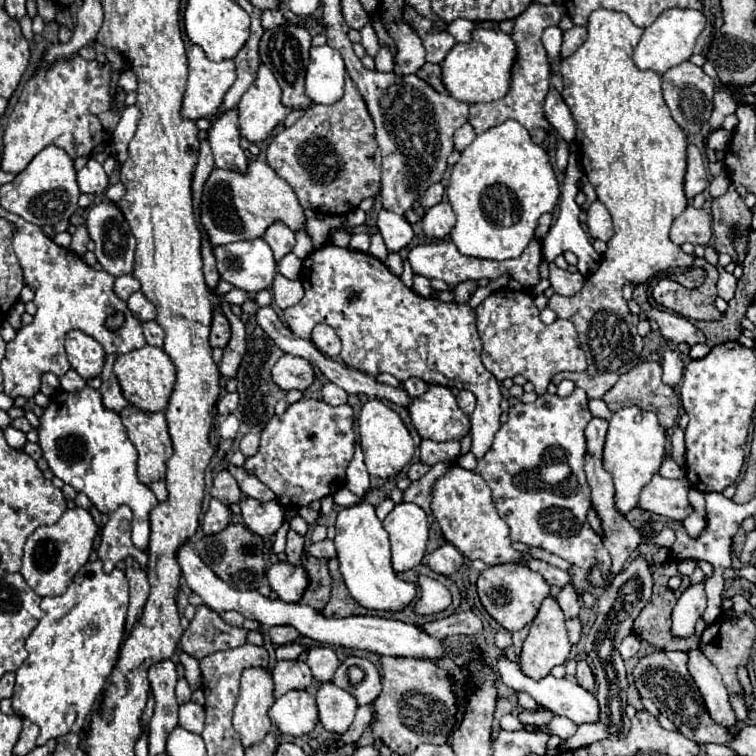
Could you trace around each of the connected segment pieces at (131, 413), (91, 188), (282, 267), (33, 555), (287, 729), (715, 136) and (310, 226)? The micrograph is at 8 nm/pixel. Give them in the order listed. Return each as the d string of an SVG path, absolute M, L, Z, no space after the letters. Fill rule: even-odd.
M127 406L121 412L123 426L129 432L129 440L139 452L137 476L143 484L151 484L165 478L165 462L173 454L173 444L167 432L167 420L163 412L143 412L135 406Z
M87 162L77 172L77 182L79 182L81 192L85 194L103 194L105 188L109 186L109 178L105 182L105 170L99 162Z
M287 254L281 262L279 262L279 272L285 276L285 278L291 278L291 280L297 280L299 278L299 270L301 270L301 260L295 256L295 254Z
M83 508L67 510L55 524L39 526L25 542L21 576L39 596L59 596L67 590L73 576L89 560L91 544L97 534L97 526L91 514Z
M291 690L277 698L269 710L269 720L281 734L305 736L319 722L315 696L307 690Z
M717 130L709 136L707 140L707 146L713 148L713 150L727 150L727 146L731 144L731 132L729 130Z
M325 216L325 220L317 220L317 218L307 218L303 228L305 232L311 236L313 240L313 246L319 248L325 240L327 240L327 234L333 226L343 226L345 224L345 216Z

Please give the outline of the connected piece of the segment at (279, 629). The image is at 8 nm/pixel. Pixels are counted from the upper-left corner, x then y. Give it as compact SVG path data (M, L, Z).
M271 626L269 628L269 636L271 636L273 644L281 646L281 644L295 642L299 638L299 632L293 626Z

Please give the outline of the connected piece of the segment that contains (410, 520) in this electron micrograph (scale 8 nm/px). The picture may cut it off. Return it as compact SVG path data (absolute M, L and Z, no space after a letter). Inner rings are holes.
M409 502L397 504L383 520L391 540L391 566L395 572L411 570L421 564L427 546L427 514Z

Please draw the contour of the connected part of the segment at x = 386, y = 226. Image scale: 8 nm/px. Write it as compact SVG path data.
M385 208L379 210L377 228L379 228L389 252L399 252L401 248L405 248L413 240L411 224L403 216L389 212Z

